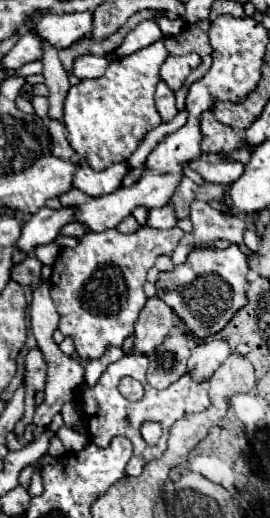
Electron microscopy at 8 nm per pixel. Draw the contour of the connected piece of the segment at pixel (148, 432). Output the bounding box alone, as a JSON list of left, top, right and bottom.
[142,422,162,446]

